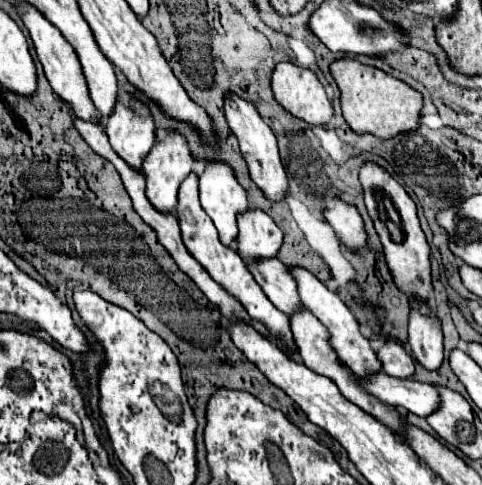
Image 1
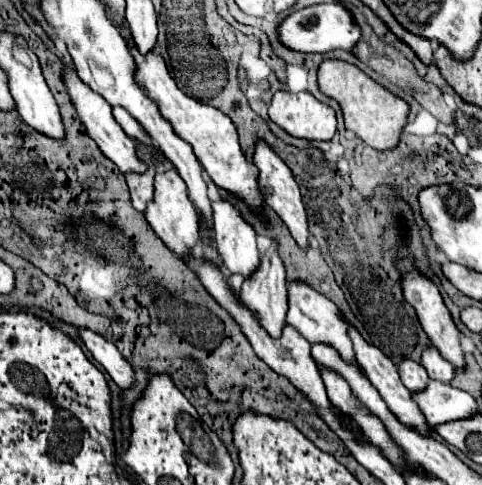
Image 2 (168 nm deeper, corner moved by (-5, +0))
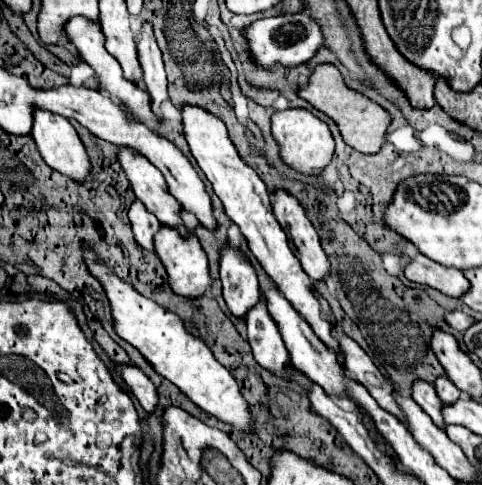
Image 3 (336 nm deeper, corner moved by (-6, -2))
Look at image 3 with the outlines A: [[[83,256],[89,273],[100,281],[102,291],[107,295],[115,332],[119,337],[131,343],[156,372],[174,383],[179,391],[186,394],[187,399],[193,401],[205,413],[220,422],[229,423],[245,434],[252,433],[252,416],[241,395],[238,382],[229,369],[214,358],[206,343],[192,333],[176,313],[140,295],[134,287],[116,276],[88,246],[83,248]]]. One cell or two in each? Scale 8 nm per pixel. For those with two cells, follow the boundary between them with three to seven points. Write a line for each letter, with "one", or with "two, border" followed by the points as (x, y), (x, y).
A: one

